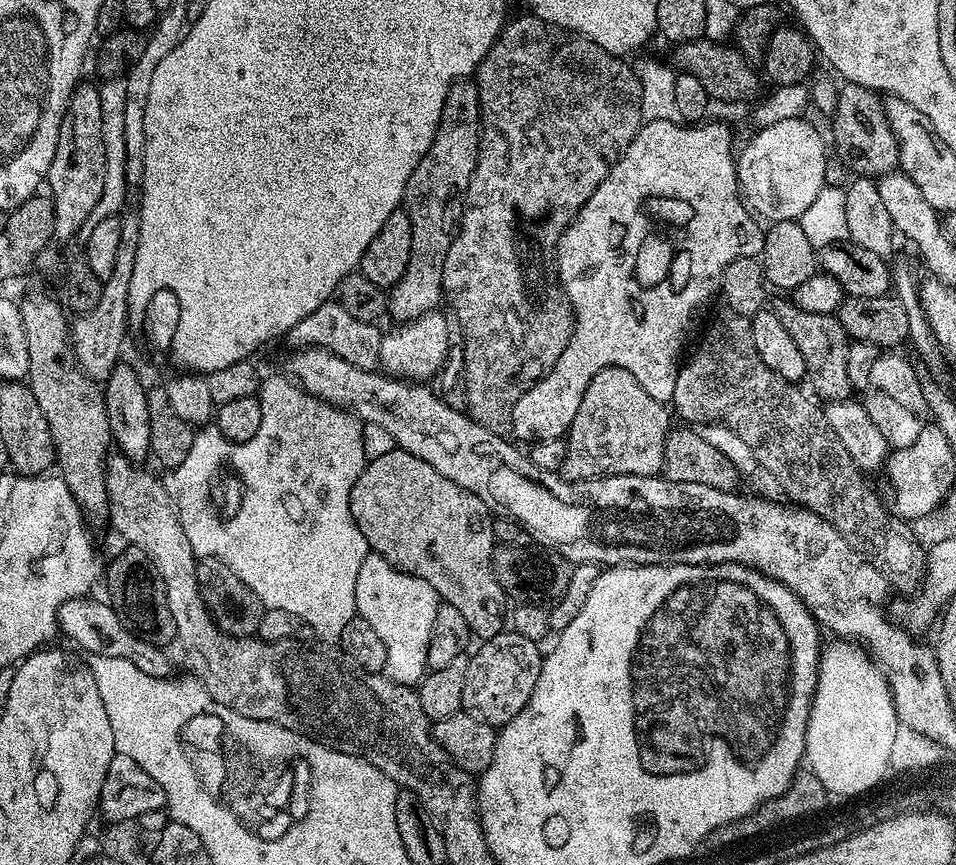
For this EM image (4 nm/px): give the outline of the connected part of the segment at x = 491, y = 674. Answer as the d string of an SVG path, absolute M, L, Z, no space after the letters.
M505 630L479 646L481 648L471 653L468 662L466 686L462 688L463 711L493 726L509 724L530 702L534 686L538 686L538 674L544 665L541 645L530 638L522 638L522 634Z

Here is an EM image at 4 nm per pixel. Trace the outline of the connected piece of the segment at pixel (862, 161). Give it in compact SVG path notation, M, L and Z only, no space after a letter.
M841 83L837 94L837 106L830 115L830 121L832 121L832 140L836 143L836 156L852 171L850 173L857 177L879 178L899 169L898 142L894 138L894 130L890 130L890 122L884 113L881 93L861 84Z

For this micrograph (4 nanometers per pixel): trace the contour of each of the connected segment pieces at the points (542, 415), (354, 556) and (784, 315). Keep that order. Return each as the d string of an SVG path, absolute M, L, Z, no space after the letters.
M652 121L648 125L640 126L630 146L626 146L624 153L616 159L615 164L608 171L608 176L598 186L598 190L590 194L580 213L572 219L571 226L562 234L560 244L556 248L556 271L560 287L563 288L564 295L568 297L568 303L572 306L574 317L572 337L566 350L562 350L562 358L558 358L550 374L543 376L537 384L530 386L530 390L526 390L526 394L522 394L522 398L518 398L512 419L513 437L517 436L520 440L528 440L527 442L561 439L571 428L578 414L578 406L582 402L582 394L586 394L586 386L590 378L598 374L598 370L607 368L630 370L630 374L638 378L638 386L642 386L642 390L646 390L646 394L650 394L650 398L654 398L659 404L667 405L674 398L674 382L678 382L682 357L689 347L688 335L695 330L700 311L711 302L712 295L720 292L720 280L724 277L726 266L730 266L730 262L738 258L759 257L764 246L765 229L762 226L760 228L761 221L750 211L740 191L734 148L732 152L732 132L724 124L708 123L700 122L695 126L689 126L684 122Z
M279 374L280 376L268 376L263 377L260 390L260 405L262 406L262 426L258 426L258 434L254 434L254 438L250 438L246 442L241 444L235 444L233 440L228 440L223 436L215 426L204 426L196 432L194 442L190 446L190 454L186 454L186 459L182 461L182 466L171 469L169 480L166 480L166 487L168 493L172 495L172 500L176 503L176 513L180 519L180 525L182 530L186 534L186 538L190 542L192 547L192 553L197 558L202 556L215 556L217 560L223 561L225 565L232 572L238 574L238 578L242 582L246 582L246 586L250 586L250 590L254 590L254 594L258 594L258 598L263 602L265 609L273 608L274 610L287 610L289 614L294 614L298 618L302 618L302 622L306 622L313 630L313 633L318 637L321 636L321 641L324 642L336 642L339 641L342 630L346 630L346 622L350 622L356 617L356 587L358 586L358 570L362 570L362 562L370 555L370 549L366 538L362 534L362 530L358 530L358 526L354 522L354 518L350 514L350 490L354 490L354 482L358 482L358 474L362 474L366 463L366 453L364 451L364 424L361 420L354 415L353 412L348 411L346 408L334 408L331 404L327 404L326 401L321 400L319 396L313 396L311 392L300 387L299 384L293 382L287 375Z
M790 298L776 300L773 304L771 301L770 311L778 314L782 326L786 326L786 330L790 333L790 338L794 338L794 342L798 342L798 350L801 351L802 358L805 359L806 363L806 380L807 383L810 382L814 386L817 392L815 392L815 395L825 401L849 399L854 390L846 369L846 355L849 353L850 339L838 316L836 314L809 314L808 311L802 310Z

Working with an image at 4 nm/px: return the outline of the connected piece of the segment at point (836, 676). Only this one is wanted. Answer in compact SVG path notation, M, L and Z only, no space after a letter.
M832 642L836 644L825 643L822 651L818 656L818 667L816 669L816 692L812 695L812 709L808 715L808 725L806 726L806 742L804 743L804 754L806 757L807 767L818 778L818 782L822 782L822 786L833 797L836 796L852 796L851 798L859 798L863 789L869 791L876 790L880 784L880 779L884 776L884 771L889 771L890 750L893 749L893 741L895 732L899 730L901 723L896 719L896 711L894 710L894 702L892 701L892 692L888 688L888 680L884 677L884 673L871 659L866 658L866 652L859 643L856 642Z

